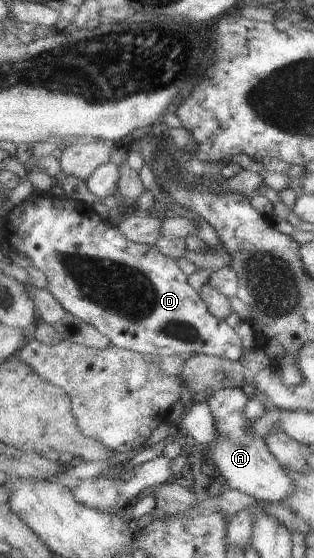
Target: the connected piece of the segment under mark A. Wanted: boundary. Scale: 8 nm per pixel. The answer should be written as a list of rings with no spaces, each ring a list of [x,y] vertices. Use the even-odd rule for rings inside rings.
[[[231,387],[218,389],[207,401],[219,430],[219,438],[205,445],[207,460],[228,481],[229,489],[244,492],[261,501],[281,504],[295,490],[295,482],[291,480],[287,468],[271,452],[265,438],[259,438],[251,432],[251,422],[245,416],[249,396],[241,388]]]

